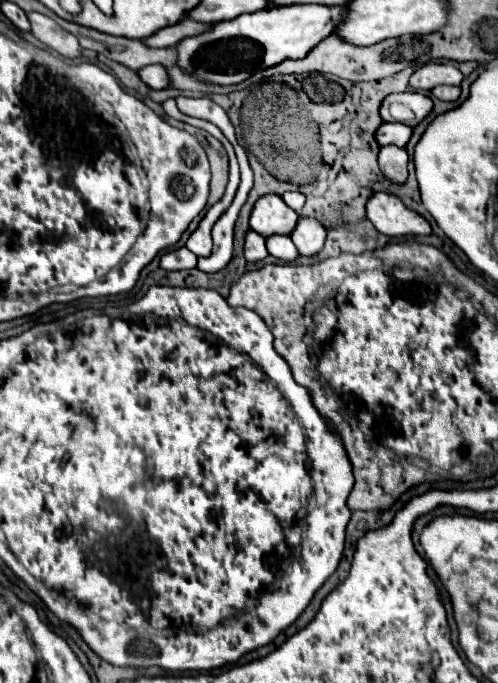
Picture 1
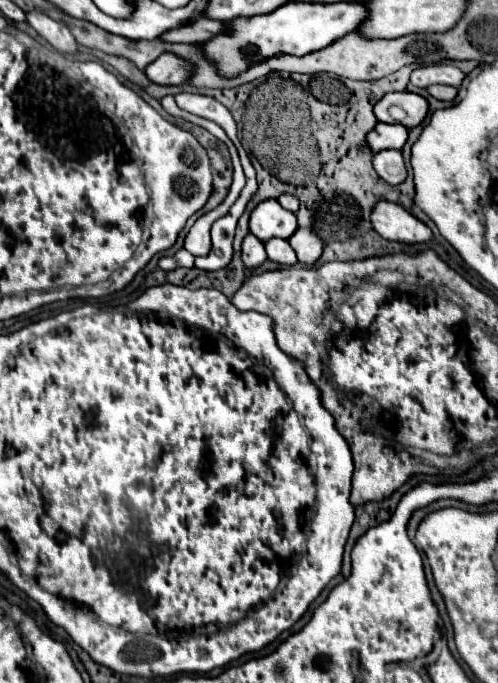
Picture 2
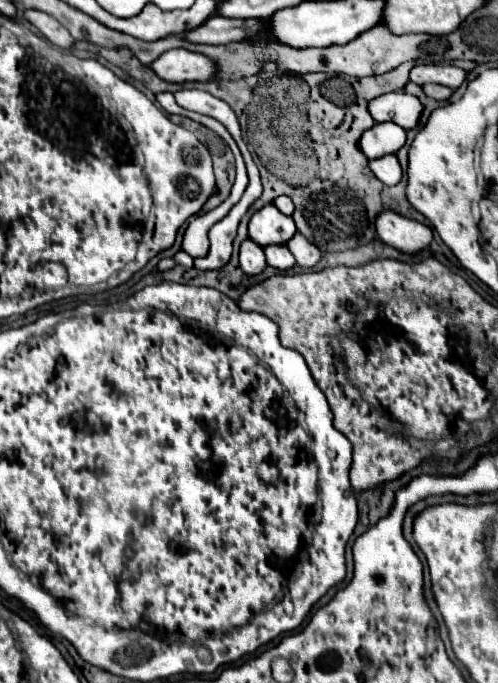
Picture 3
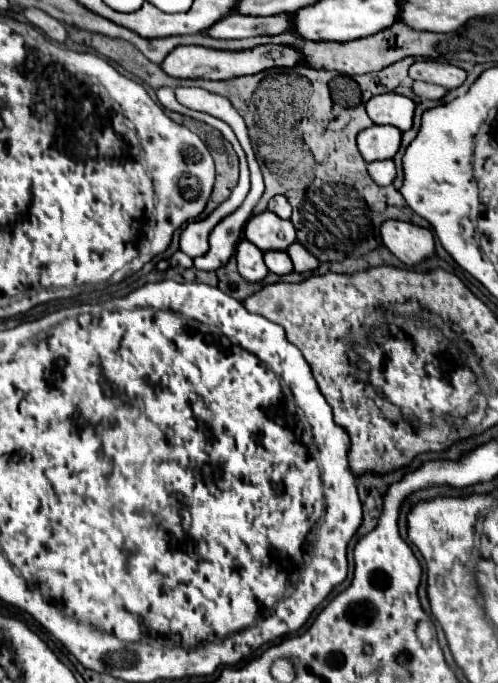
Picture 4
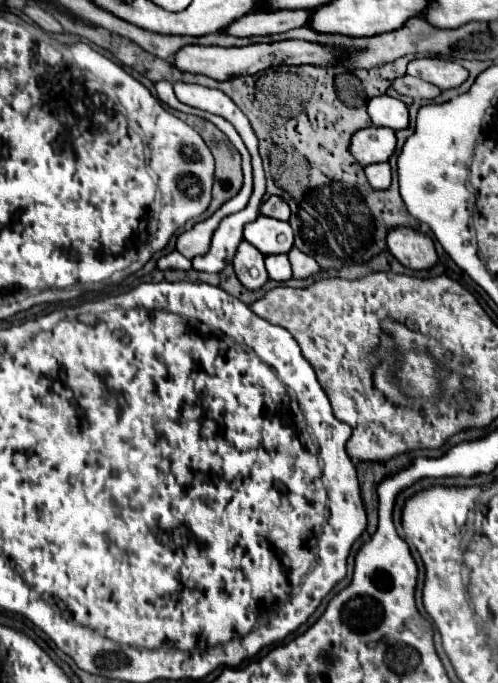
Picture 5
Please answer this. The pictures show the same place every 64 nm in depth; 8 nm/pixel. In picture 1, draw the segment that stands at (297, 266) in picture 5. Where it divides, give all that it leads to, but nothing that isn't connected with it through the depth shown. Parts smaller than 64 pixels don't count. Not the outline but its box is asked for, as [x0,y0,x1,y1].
[292,216,326,256]

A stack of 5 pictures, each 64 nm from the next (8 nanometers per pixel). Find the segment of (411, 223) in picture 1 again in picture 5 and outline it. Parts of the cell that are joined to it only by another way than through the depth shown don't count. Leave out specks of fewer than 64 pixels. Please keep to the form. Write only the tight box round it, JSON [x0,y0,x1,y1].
[386,228,438,268]

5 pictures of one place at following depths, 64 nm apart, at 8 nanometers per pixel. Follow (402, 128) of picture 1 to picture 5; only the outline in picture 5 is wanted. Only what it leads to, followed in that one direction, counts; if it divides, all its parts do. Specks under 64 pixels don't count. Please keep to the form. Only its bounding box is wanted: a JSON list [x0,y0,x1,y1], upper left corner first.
[350,128,396,164]

